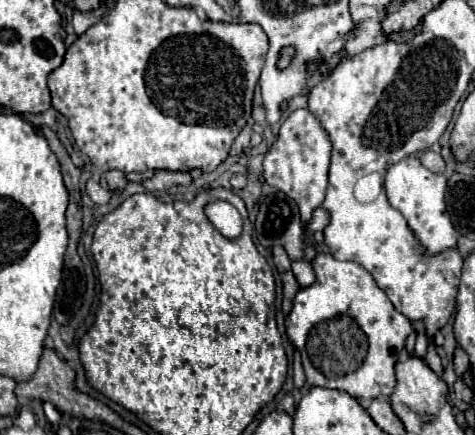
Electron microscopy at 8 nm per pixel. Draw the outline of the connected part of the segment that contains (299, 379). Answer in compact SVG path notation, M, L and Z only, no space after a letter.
M295 354L293 384L295 384L295 388L303 388L303 386L305 386L305 374L303 374L303 366L301 366L301 360L299 360L299 354Z

